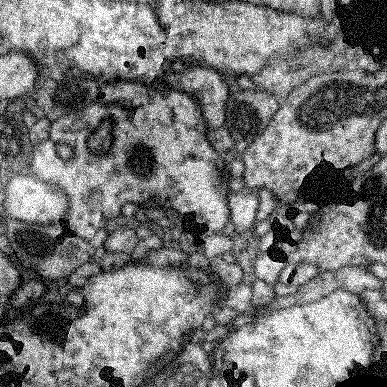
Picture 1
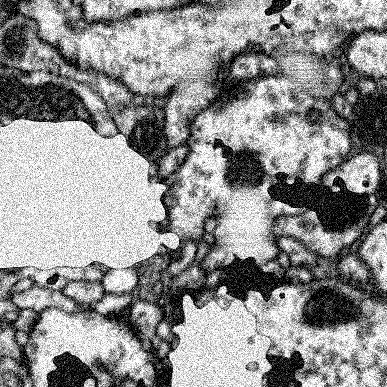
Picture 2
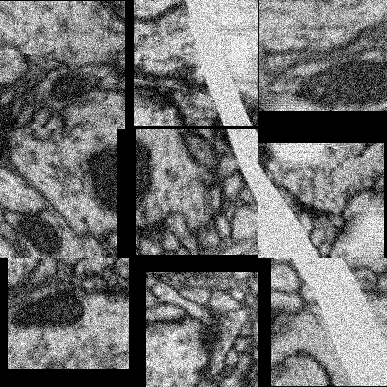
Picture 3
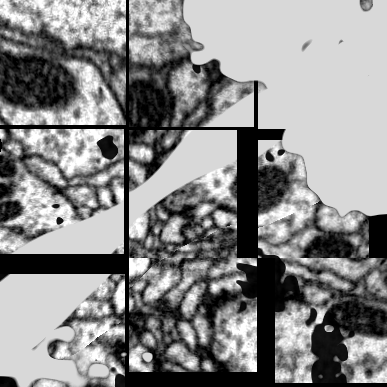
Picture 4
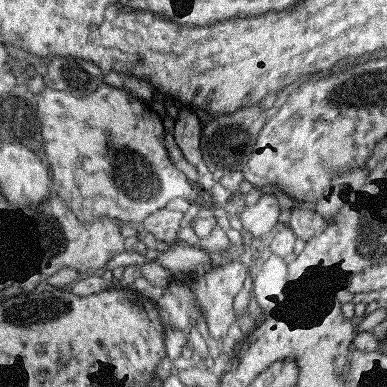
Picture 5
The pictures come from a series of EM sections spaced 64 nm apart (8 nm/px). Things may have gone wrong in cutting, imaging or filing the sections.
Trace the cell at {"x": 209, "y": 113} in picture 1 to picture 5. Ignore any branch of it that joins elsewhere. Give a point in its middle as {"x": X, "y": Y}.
{"x": 187, "y": 132}

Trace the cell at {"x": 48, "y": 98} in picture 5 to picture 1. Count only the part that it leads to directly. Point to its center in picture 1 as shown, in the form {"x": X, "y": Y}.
{"x": 159, "y": 157}

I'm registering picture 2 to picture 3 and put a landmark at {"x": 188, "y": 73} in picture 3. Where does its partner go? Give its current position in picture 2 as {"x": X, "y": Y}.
{"x": 173, "y": 83}

